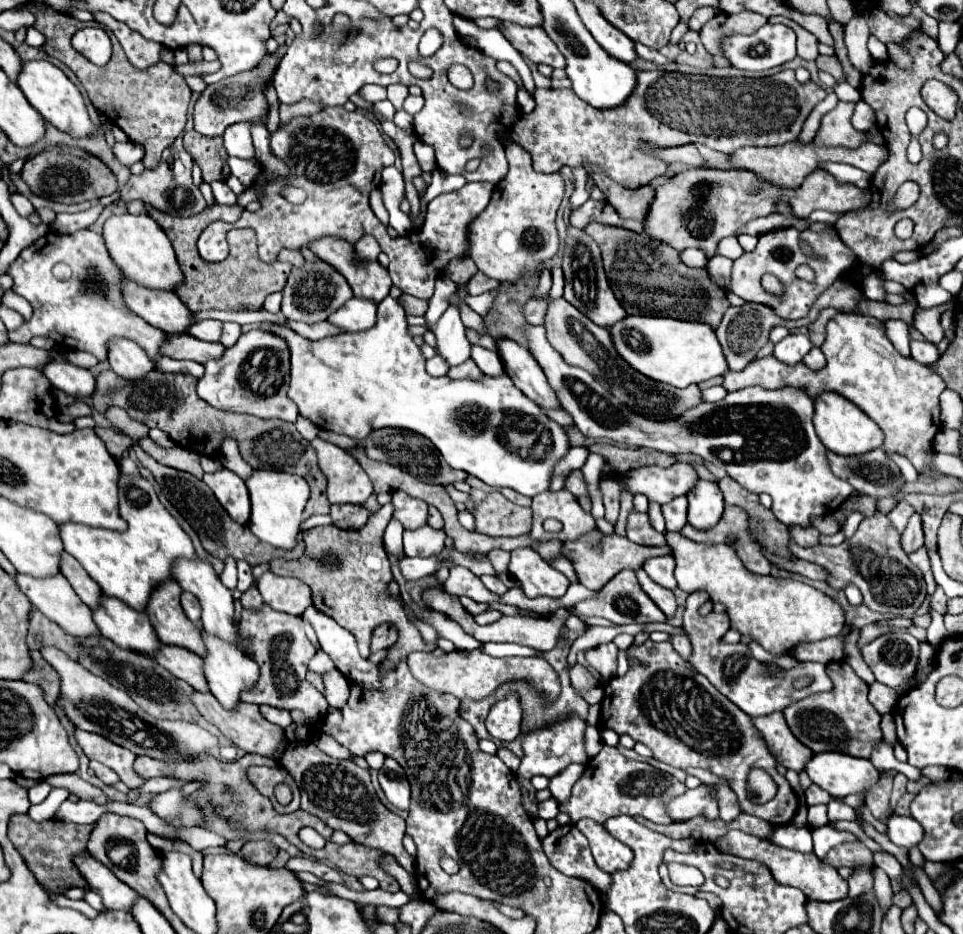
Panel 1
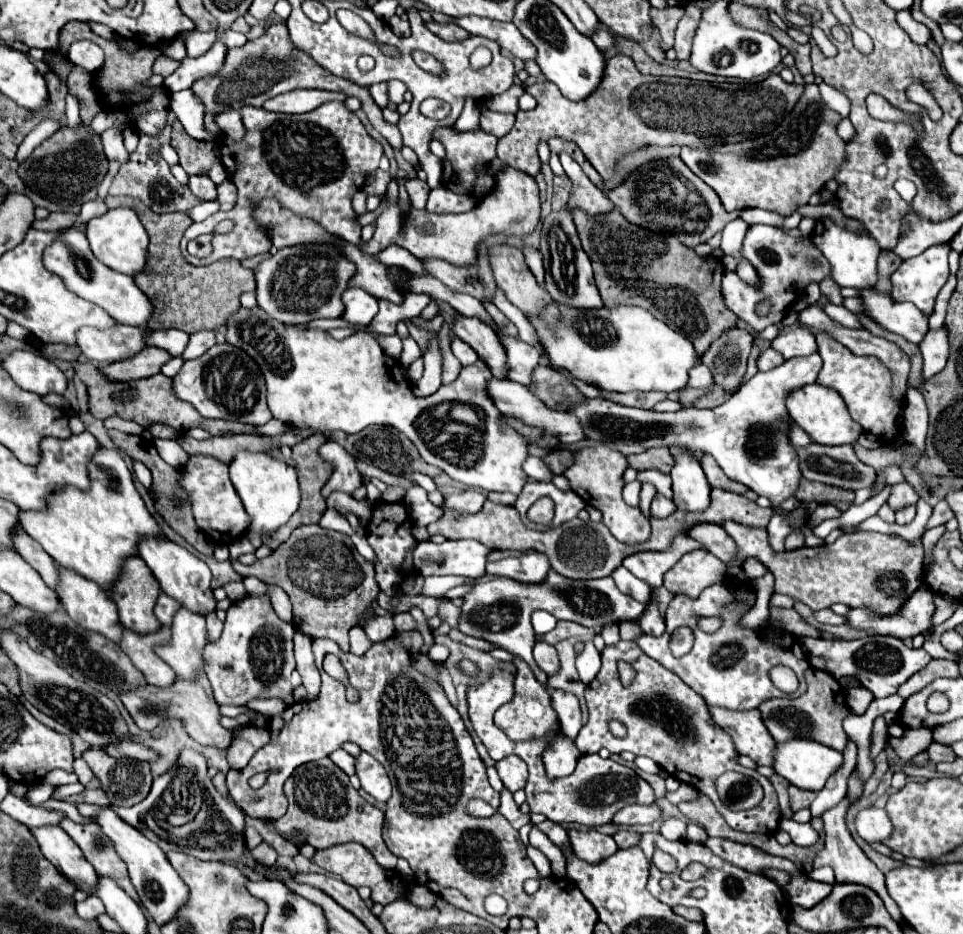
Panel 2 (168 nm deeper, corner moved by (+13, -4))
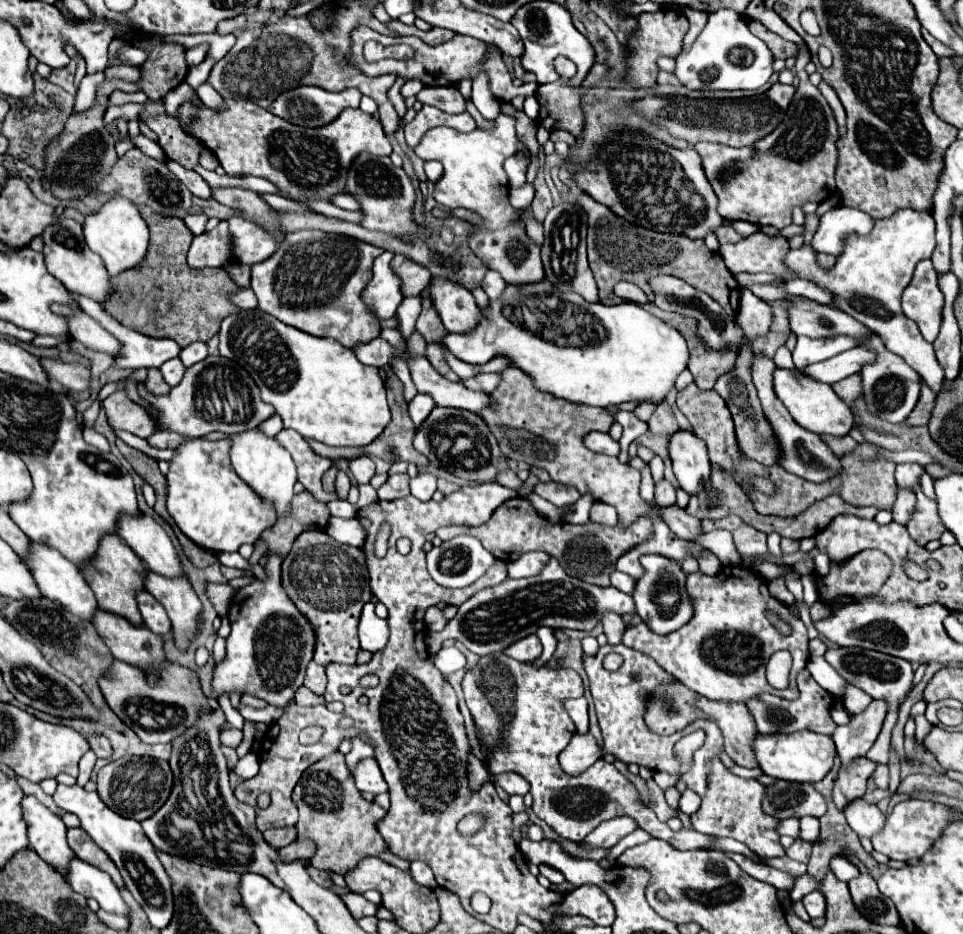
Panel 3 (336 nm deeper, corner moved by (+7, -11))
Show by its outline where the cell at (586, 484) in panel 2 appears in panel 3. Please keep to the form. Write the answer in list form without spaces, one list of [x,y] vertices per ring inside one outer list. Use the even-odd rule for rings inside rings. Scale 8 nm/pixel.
[[[505,368],[501,374],[501,382],[499,386],[491,392],[491,404],[487,408],[483,408],[479,412],[479,416],[483,418],[483,422],[489,426],[491,434],[497,438],[499,448],[503,450],[503,454],[509,460],[515,462],[525,462],[529,466],[537,466],[549,472],[549,476],[553,478],[553,482],[561,482],[561,484],[573,484],[581,494],[591,492],[595,500],[611,504],[617,508],[619,514],[619,524],[627,526],[633,520],[637,520],[639,516],[643,516],[645,512],[651,512],[653,508],[639,496],[639,470],[633,470],[629,464],[621,464],[617,458],[613,456],[605,456],[605,454],[595,454],[589,448],[585,448],[583,438],[593,432],[609,432],[611,424],[613,424],[613,416],[605,410],[605,408],[589,408],[589,406],[577,406],[577,404],[565,404],[563,400],[555,400],[543,392],[535,392],[535,388],[531,388],[531,380],[527,380],[527,376],[523,376],[523,372],[519,372],[517,368]]]

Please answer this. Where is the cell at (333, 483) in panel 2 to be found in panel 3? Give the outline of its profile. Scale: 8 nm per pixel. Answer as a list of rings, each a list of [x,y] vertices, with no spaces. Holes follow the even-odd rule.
[[[359,456],[355,460],[351,460],[349,464],[349,470],[353,472],[353,478],[357,480],[357,484],[367,484],[373,474],[375,474],[375,462],[369,458],[369,456]]]

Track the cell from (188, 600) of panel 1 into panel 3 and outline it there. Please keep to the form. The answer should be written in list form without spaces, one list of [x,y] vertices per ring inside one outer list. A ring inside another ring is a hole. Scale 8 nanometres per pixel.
[[[139,592],[137,594],[137,606],[139,606],[139,612],[143,616],[143,622],[145,626],[155,632],[155,634],[165,634],[171,630],[171,622],[167,618],[167,612],[165,608],[149,594],[149,592]]]

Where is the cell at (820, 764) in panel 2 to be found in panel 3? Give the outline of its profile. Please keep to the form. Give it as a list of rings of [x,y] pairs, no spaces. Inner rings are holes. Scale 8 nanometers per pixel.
[[[801,730],[793,734],[757,734],[751,746],[759,768],[763,774],[777,780],[791,782],[817,782],[827,776],[835,760],[835,744],[829,736],[815,734],[811,730]]]

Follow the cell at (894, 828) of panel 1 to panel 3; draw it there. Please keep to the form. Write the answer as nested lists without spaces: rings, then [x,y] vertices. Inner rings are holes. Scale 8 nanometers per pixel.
[[[863,798],[851,800],[845,806],[845,818],[849,822],[849,826],[859,834],[859,836],[875,836],[875,832],[879,832],[879,828],[883,828],[885,824],[885,814],[879,812],[879,808],[875,804],[867,804]]]

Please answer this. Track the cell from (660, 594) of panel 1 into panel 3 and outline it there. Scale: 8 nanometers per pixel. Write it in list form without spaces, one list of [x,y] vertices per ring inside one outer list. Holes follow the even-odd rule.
[[[613,570],[609,576],[611,576],[611,586],[613,586],[613,588],[617,588],[617,590],[621,590],[621,592],[625,592],[625,594],[631,594],[631,592],[633,592],[633,588],[635,588],[635,578],[625,576],[625,574],[619,572],[619,570]]]

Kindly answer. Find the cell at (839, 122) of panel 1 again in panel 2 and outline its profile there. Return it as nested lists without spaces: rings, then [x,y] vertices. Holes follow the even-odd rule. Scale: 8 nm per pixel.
[[[821,83],[821,85],[819,85],[819,89],[821,89],[821,97],[823,97],[823,101],[825,101],[825,105],[827,105],[829,109],[833,109],[833,111],[837,111],[837,113],[841,113],[843,117],[847,117],[847,115],[849,115],[851,101],[849,101],[843,93],[839,93],[837,89],[829,87],[827,83]]]

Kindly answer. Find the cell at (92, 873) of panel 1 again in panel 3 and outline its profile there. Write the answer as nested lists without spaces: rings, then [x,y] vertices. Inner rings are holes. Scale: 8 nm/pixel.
[[[27,794],[23,798],[23,816],[29,826],[29,842],[31,848],[55,870],[67,868],[67,860],[75,856],[69,850],[67,838],[65,838],[65,824],[63,820],[53,814],[47,806],[43,806],[35,796]]]

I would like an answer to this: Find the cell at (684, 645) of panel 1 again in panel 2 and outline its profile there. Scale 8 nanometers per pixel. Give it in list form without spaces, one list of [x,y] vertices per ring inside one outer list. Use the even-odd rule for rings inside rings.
[[[649,605],[647,611],[645,611],[645,617],[641,617],[639,621],[641,629],[647,633],[647,635],[653,635],[653,637],[661,637],[665,633],[665,623],[663,619],[659,617],[659,611],[655,605]]]

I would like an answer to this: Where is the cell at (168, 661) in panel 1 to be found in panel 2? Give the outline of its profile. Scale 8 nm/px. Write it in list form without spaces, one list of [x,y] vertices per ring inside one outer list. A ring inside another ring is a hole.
[[[163,627],[161,631],[153,635],[137,635],[133,631],[123,633],[121,649],[127,653],[127,657],[133,661],[133,665],[145,675],[149,685],[163,685],[169,687],[175,683],[173,669],[161,661],[161,657],[155,653],[155,647],[169,645],[169,627]]]

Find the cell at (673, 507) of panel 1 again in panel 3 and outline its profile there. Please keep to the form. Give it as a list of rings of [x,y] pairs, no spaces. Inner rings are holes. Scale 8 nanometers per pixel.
[[[659,480],[655,484],[655,500],[659,506],[671,506],[675,504],[675,486],[669,480]]]

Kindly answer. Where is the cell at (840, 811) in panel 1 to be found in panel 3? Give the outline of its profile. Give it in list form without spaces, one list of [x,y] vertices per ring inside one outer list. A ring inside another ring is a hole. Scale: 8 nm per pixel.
[[[873,700],[861,714],[851,716],[849,724],[835,728],[833,742],[843,764],[847,764],[847,760],[867,754],[867,750],[875,744],[881,732],[887,710],[889,706],[885,700]]]

